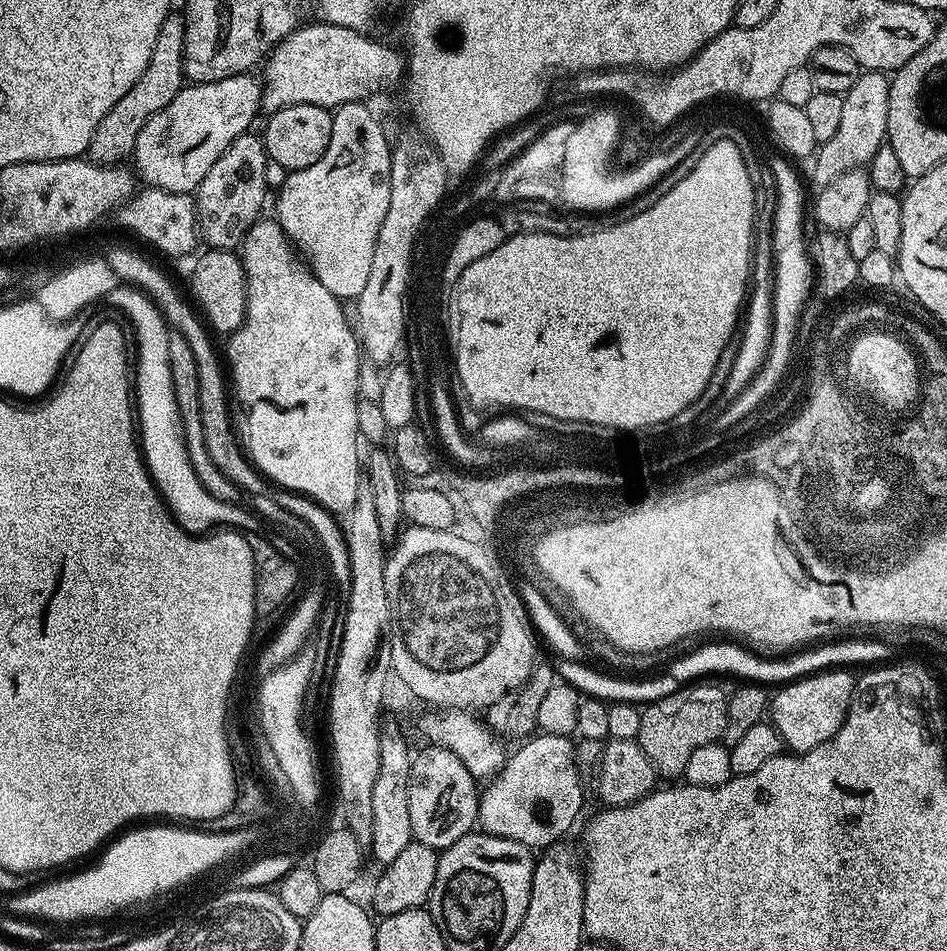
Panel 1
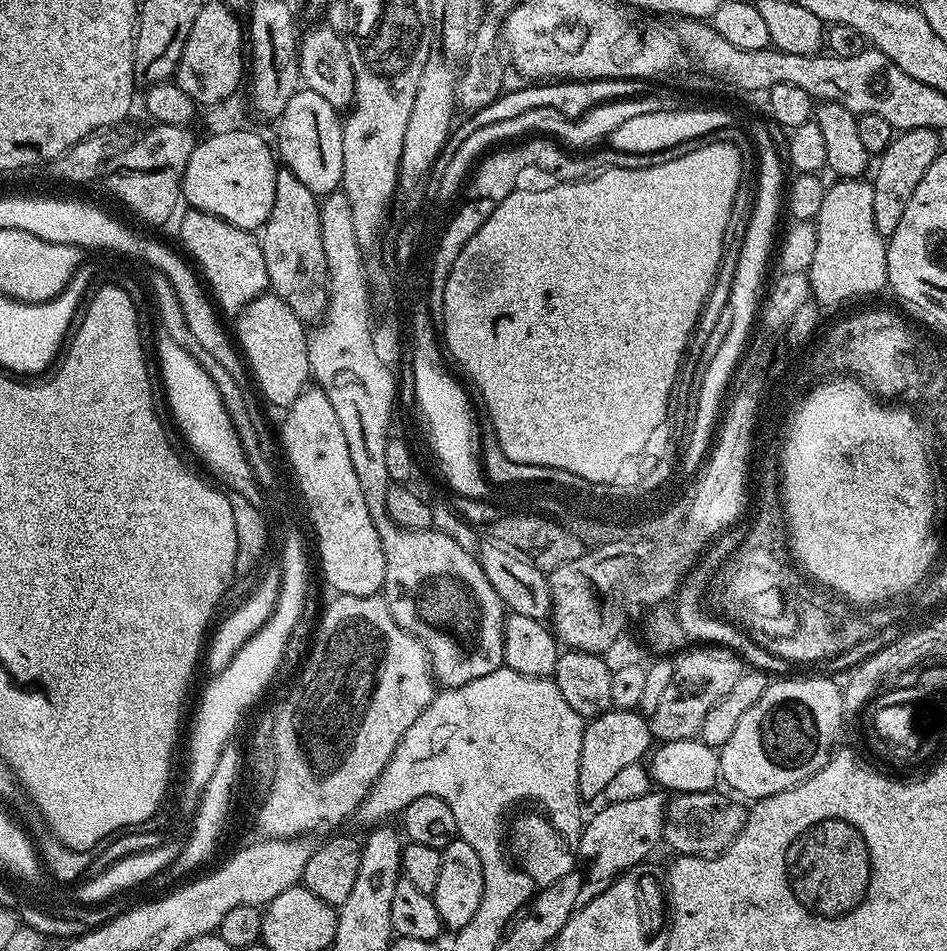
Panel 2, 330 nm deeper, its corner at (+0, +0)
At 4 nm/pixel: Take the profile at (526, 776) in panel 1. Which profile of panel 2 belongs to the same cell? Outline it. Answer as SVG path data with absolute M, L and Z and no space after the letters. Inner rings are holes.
M613 708L612 711L587 721L584 726L580 769L578 770L581 797L585 801L592 800L595 796L603 797L606 786L610 786L614 777L625 766L641 763L649 755L653 744L654 737L649 717L639 711Z

